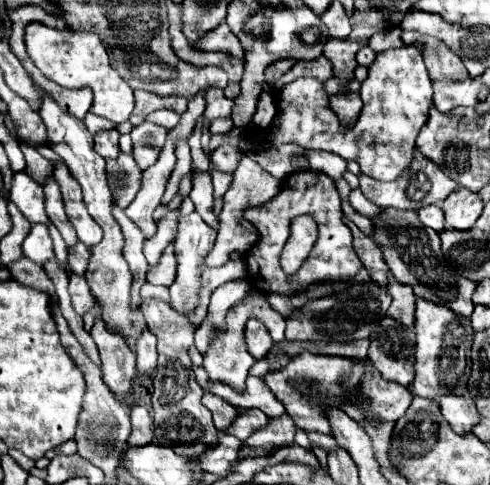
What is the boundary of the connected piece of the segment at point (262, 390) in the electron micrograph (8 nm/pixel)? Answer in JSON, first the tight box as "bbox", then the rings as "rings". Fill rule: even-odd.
{"bbox":[210,376,286,418],"rings":[[[248,376],[244,392],[230,390],[230,386],[222,386],[220,382],[210,382],[210,392],[224,398],[236,408],[260,408],[270,418],[280,418],[282,414],[286,414],[286,408],[282,406],[282,402],[278,402],[278,398],[270,392],[262,378]]]}

